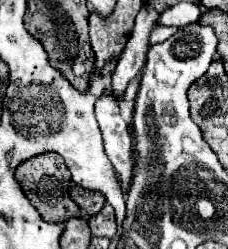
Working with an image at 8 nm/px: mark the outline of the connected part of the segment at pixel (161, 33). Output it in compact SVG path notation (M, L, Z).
M156 25L150 34L149 42L151 45L164 42L165 40L167 40L167 38L175 34L177 30L177 27Z

